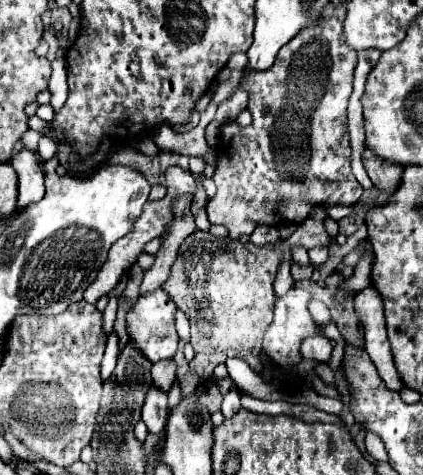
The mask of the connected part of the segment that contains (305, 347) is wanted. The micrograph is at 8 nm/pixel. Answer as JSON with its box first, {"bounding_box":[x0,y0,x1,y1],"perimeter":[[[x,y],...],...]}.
{"bounding_box":[302,335,332,363],"perimeter":[[[318,335],[318,337],[310,337],[302,343],[302,357],[308,357],[308,359],[316,359],[320,363],[328,363],[330,357],[332,357],[332,339],[330,337],[324,337],[324,335]]]}

